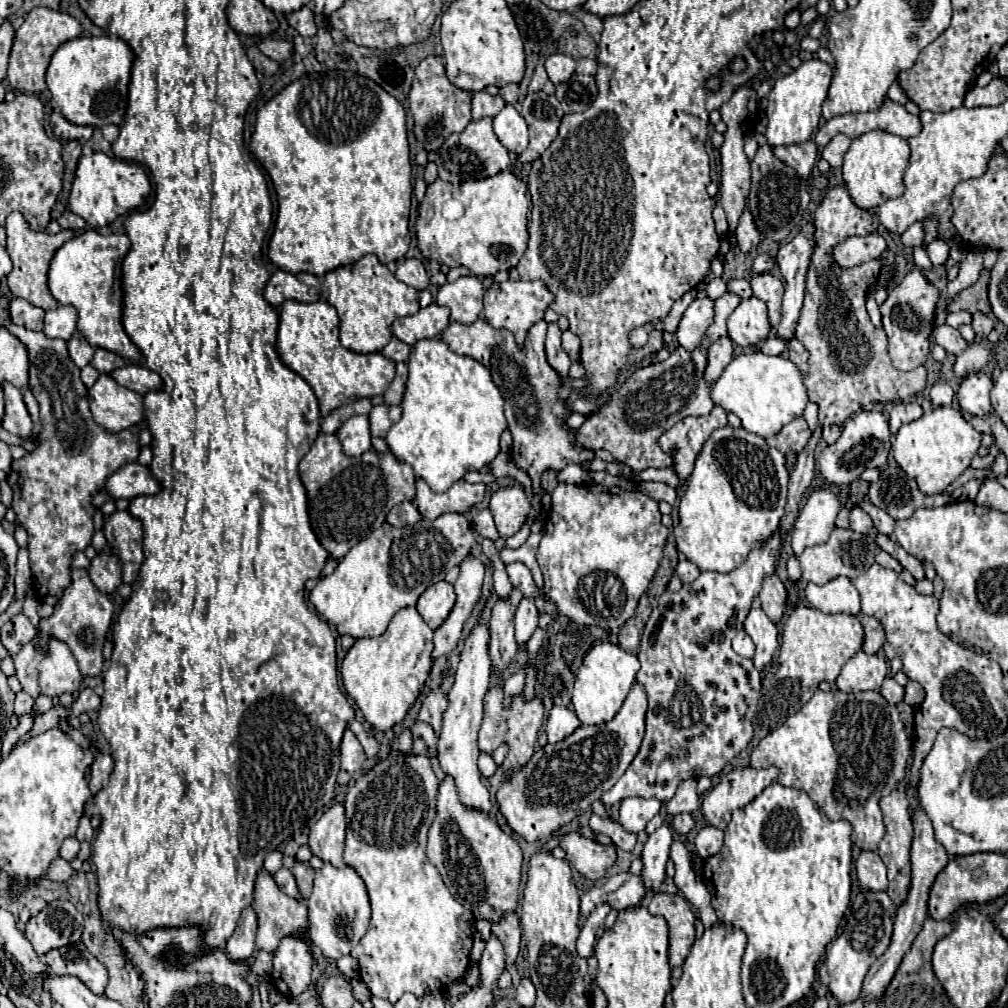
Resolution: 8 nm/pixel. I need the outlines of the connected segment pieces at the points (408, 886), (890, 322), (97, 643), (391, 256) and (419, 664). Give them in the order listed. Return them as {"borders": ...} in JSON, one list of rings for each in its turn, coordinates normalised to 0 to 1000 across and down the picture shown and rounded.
{"borders":[[[[387,749],[383,753],[377,753],[369,763],[365,763],[361,769],[357,769],[351,777],[347,777],[345,789],[341,793],[343,799],[343,813],[345,813],[345,822],[343,822],[343,842],[341,842],[341,854],[343,858],[349,858],[353,862],[353,866],[357,866],[357,870],[361,872],[363,880],[365,880],[365,888],[367,888],[367,896],[369,896],[369,914],[367,920],[363,924],[363,928],[357,932],[357,936],[349,941],[349,949],[355,951],[357,957],[357,969],[359,973],[365,977],[367,985],[379,991],[385,991],[387,995],[393,995],[401,985],[409,985],[413,987],[417,993],[423,985],[429,985],[433,989],[444,989],[444,979],[450,975],[456,975],[460,971],[462,959],[464,959],[464,949],[466,949],[466,941],[468,941],[468,926],[470,926],[470,908],[468,904],[464,904],[462,900],[458,900],[448,886],[444,884],[444,880],[440,878],[435,862],[431,858],[427,858],[427,854],[423,852],[423,826],[425,820],[429,816],[429,811],[433,807],[431,803],[431,793],[433,793],[433,783],[435,783],[435,773],[429,765],[427,759],[427,751],[423,749]]],[[[905,267],[887,287],[883,287],[881,297],[873,303],[875,320],[883,338],[883,354],[889,366],[905,368],[917,362],[923,350],[923,332],[927,326],[927,311],[931,303],[931,287],[919,279],[913,267]]],[[[73,564],[71,580],[63,586],[63,592],[54,602],[54,608],[48,614],[40,614],[40,626],[69,642],[69,646],[73,648],[73,652],[77,656],[81,670],[95,672],[95,670],[99,670],[101,660],[103,660],[101,642],[103,642],[105,628],[111,618],[111,610],[113,610],[113,602],[111,602],[109,594],[93,582],[87,566]]],[[[349,70],[308,72],[284,84],[254,116],[250,154],[266,170],[276,195],[276,215],[266,241],[268,259],[290,271],[302,267],[313,275],[371,251],[379,263],[401,255],[407,243],[407,154],[401,106],[375,82]]],[[[403,602],[391,610],[383,628],[371,634],[355,634],[343,648],[337,664],[341,684],[369,723],[385,725],[405,709],[427,670],[429,628],[413,604]]]]}

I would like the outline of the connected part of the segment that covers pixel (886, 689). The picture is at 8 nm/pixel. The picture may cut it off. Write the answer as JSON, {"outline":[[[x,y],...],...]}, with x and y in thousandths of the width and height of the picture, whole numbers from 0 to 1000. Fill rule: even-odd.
{"outline":[[[879,672],[877,674],[877,678],[875,678],[875,682],[873,682],[873,689],[883,697],[883,699],[889,699],[889,697],[893,697],[895,693],[897,693],[897,682],[893,682],[889,676],[887,676],[887,672]]]}

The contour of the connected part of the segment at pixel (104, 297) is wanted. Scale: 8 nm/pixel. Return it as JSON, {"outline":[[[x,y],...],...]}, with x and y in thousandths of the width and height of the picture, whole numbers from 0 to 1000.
{"outline":[[[95,229],[77,231],[63,241],[50,261],[50,289],[60,303],[71,303],[77,309],[77,326],[91,344],[119,350],[123,356],[139,358],[139,346],[129,338],[121,322],[121,287],[113,287],[115,257],[119,257],[119,233],[99,233]]]}

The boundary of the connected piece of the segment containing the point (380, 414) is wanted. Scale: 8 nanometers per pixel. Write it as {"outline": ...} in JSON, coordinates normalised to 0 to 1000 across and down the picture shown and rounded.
{"outline":[[[373,402],[365,412],[369,434],[383,434],[385,426],[397,416],[397,412],[399,412],[399,406],[395,402],[393,404],[389,404],[389,402]]]}

